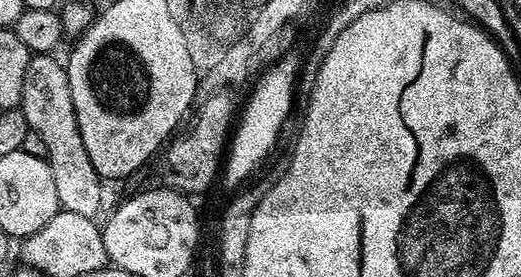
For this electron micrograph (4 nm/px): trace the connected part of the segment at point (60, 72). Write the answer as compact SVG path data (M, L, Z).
M49 53L32 56L29 71L25 73L25 91L21 91L19 108L23 110L31 132L41 135L45 142L45 160L53 171L60 210L73 211L73 215L85 215L95 219L103 205L105 181L89 160L89 151L85 151L81 127L77 127L73 91L69 91L67 67L57 58L58 56Z

